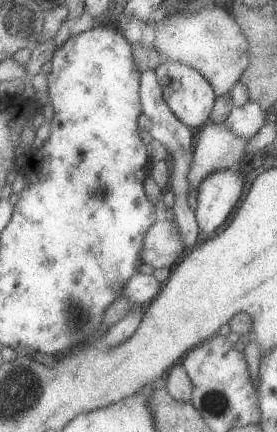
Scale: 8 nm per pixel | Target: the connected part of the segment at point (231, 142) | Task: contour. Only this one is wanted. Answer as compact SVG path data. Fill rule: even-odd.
M208 120L195 131L194 156L187 181L191 189L198 189L207 175L214 171L234 168L247 155L248 140L238 136L223 123Z

